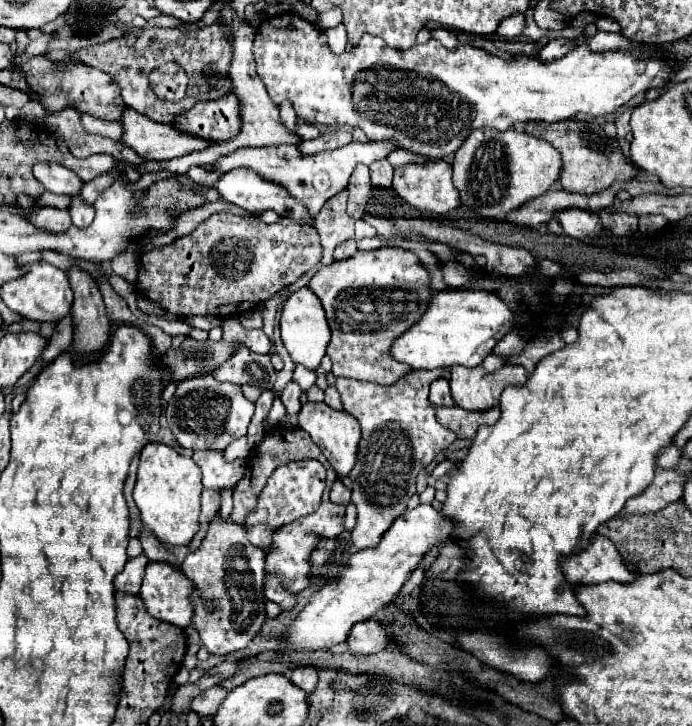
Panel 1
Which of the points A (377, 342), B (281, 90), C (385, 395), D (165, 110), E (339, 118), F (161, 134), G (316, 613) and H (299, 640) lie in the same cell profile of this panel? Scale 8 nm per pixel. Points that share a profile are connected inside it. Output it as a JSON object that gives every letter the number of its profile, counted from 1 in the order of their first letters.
{"A":1,"B":2,"C":3,"D":4,"E":2,"F":5,"G":6,"H":6}

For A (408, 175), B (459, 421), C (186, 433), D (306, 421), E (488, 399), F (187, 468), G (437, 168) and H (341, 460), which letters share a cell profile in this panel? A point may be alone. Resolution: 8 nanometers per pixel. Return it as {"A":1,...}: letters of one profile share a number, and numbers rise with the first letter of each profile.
{"A":1,"B":2,"C":3,"D":4,"E":5,"F":6,"G":1,"H":4}

